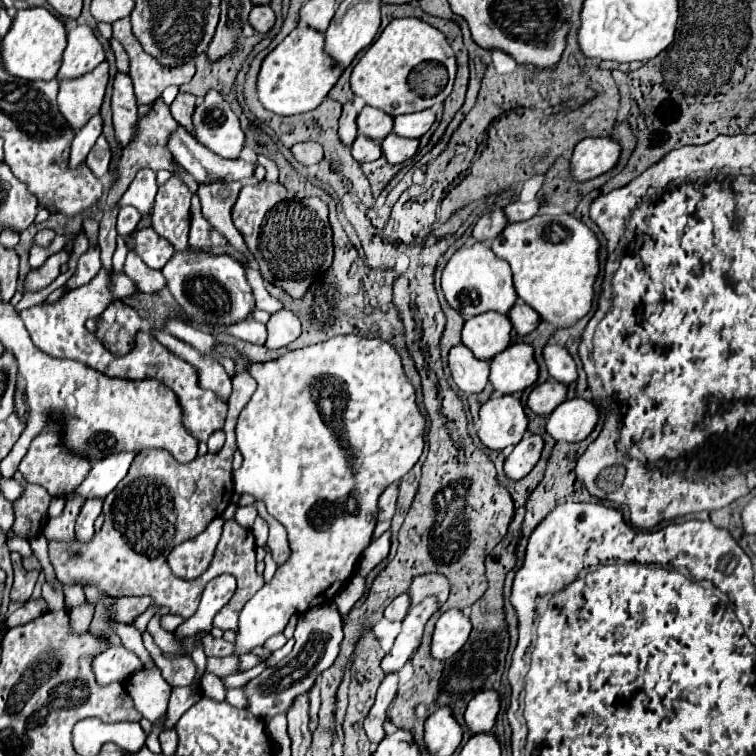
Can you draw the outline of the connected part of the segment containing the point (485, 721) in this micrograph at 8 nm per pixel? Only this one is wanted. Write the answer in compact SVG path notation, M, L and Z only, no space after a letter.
M484 690L484 692L478 692L466 712L464 712L464 722L466 722L466 728L472 732L472 734L484 734L484 732L490 732L494 728L494 722L496 722L496 714L500 710L500 700L498 700L498 694L494 690Z

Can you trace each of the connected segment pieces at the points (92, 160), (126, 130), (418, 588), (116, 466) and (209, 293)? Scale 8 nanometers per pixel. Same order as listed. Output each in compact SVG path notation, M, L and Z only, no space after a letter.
M100 136L98 142L94 144L94 148L90 150L90 156L86 158L86 166L92 170L92 174L96 178L104 178L108 174L110 158L112 158L112 152L110 152L108 140L104 136Z
M116 72L112 82L112 112L116 138L126 146L134 134L134 122L138 120L136 98L132 92L132 80L126 72Z
M442 574L414 576L414 580L410 582L410 588L408 588L410 606L420 604L428 596L434 596L438 600L438 604L444 604L448 598L448 590L450 590L450 584Z
M116 452L116 454L110 454L102 460L98 460L96 464L92 464L92 470L88 472L86 480L72 494L66 494L64 498L66 500L74 498L74 496L82 496L84 500L104 498L126 476L134 456L136 456L136 452Z
M188 246L182 252L174 252L174 256L162 268L162 274L170 294L180 304L180 308L202 322L216 326L234 324L238 320L246 320L254 308L252 288L246 282L244 270L230 256L212 254L208 250L194 250Z

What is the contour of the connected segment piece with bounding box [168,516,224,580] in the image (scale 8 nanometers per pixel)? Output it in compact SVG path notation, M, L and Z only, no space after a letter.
M218 516L208 524L208 528L202 534L174 547L168 556L168 562L178 578L186 578L186 580L198 578L210 566L214 548L218 546L222 534L222 524L224 520Z

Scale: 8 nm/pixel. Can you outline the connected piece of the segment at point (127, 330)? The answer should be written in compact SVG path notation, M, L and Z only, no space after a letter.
M114 300L114 304L108 304L102 312L102 322L96 332L106 348L114 354L124 354L132 348L134 334L138 330L142 330L142 318L138 312L122 300Z

